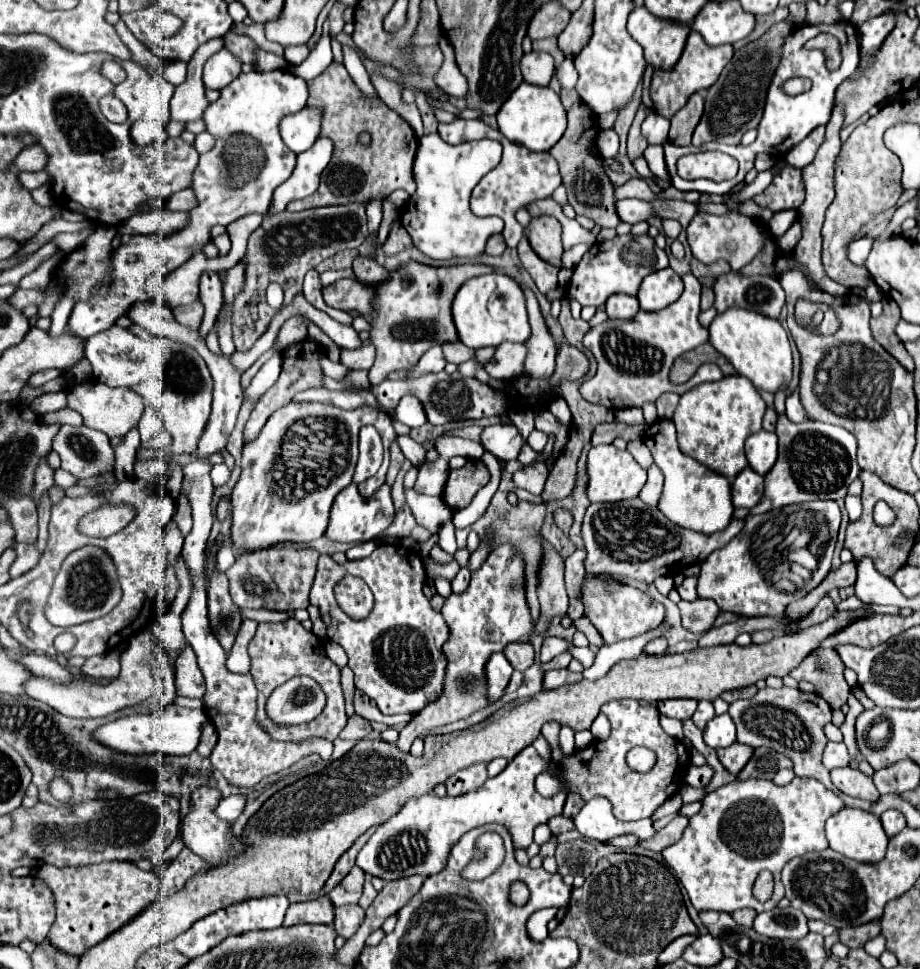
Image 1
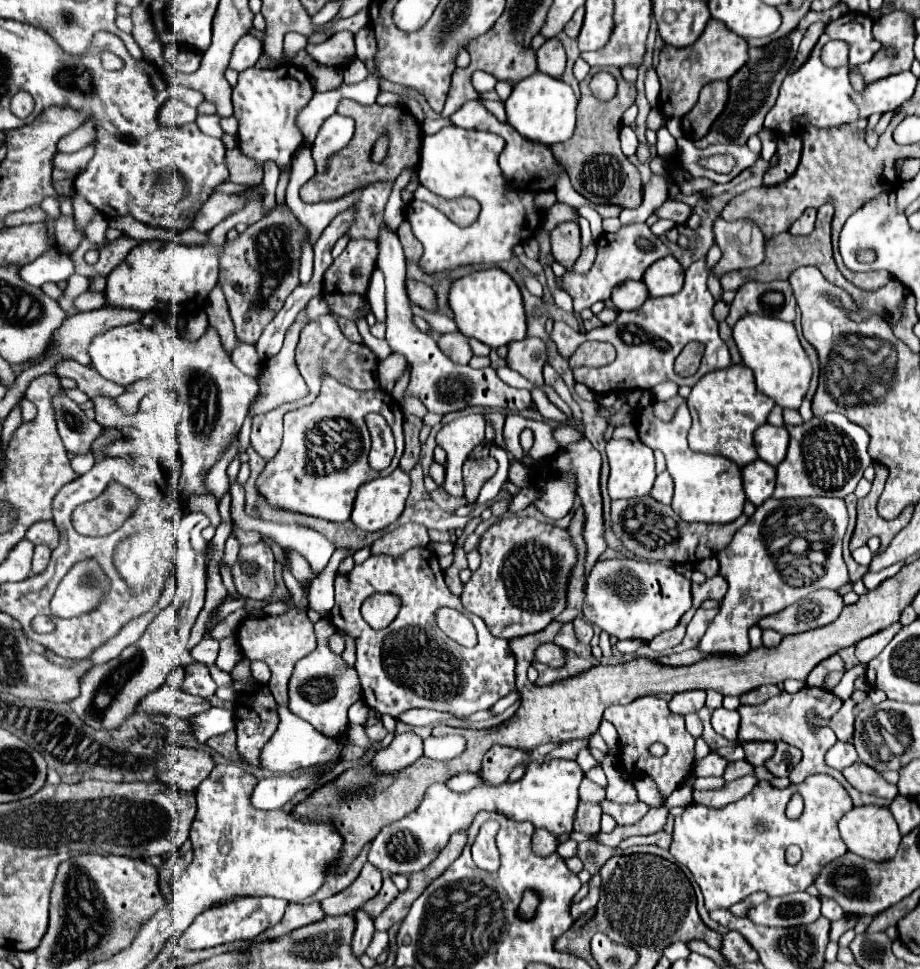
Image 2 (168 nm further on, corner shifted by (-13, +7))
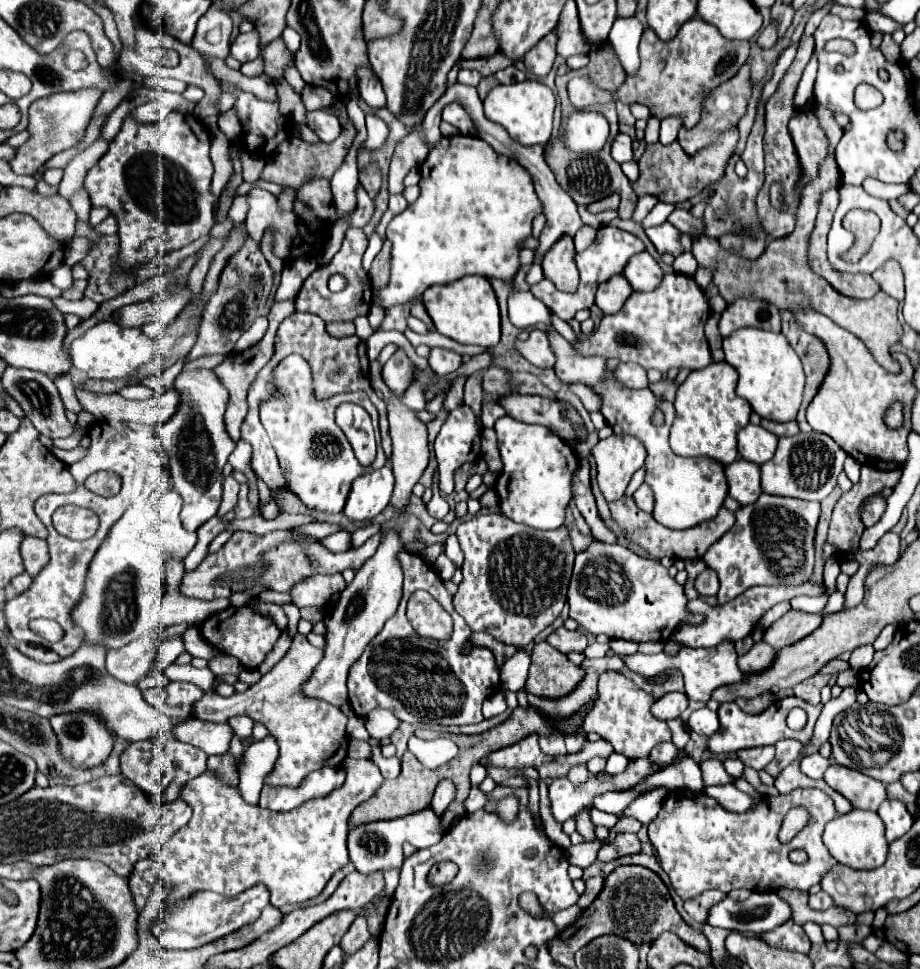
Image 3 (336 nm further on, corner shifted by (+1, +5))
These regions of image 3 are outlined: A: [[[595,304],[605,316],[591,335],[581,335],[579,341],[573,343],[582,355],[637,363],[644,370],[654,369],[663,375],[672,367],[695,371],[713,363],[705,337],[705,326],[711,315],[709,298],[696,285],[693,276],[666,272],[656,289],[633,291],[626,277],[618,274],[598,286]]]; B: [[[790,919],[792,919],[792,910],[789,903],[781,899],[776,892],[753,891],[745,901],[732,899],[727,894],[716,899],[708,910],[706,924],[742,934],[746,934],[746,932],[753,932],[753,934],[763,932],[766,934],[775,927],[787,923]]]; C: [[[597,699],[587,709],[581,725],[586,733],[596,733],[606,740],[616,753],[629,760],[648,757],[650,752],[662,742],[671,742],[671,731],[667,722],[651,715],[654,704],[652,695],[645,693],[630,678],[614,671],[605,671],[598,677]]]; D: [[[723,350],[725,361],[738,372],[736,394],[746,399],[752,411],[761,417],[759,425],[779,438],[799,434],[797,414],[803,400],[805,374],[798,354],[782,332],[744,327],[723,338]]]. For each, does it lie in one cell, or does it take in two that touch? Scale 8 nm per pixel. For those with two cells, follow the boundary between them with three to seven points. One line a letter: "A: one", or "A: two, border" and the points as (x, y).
A: two, border (633, 291), (616, 312), (605, 314)
B: one
C: one
D: two, border (761, 418), (768, 418), (777, 422), (796, 420)

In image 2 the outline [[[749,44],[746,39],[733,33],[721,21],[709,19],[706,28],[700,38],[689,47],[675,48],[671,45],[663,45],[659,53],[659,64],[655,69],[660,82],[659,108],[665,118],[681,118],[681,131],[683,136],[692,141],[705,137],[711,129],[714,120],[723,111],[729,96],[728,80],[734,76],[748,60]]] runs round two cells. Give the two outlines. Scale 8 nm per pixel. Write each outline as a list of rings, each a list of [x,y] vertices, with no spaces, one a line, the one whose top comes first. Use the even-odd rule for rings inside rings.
[[[709,19],[700,38],[689,47],[675,48],[663,45],[659,64],[655,69],[660,82],[659,108],[665,118],[682,118],[698,102],[701,89],[714,81],[728,81],[748,60],[749,44],[733,33],[721,21]]]
[[[714,81],[701,89],[698,102],[681,118],[683,136],[692,141],[705,137],[714,120],[723,111],[729,96],[728,81]]]

